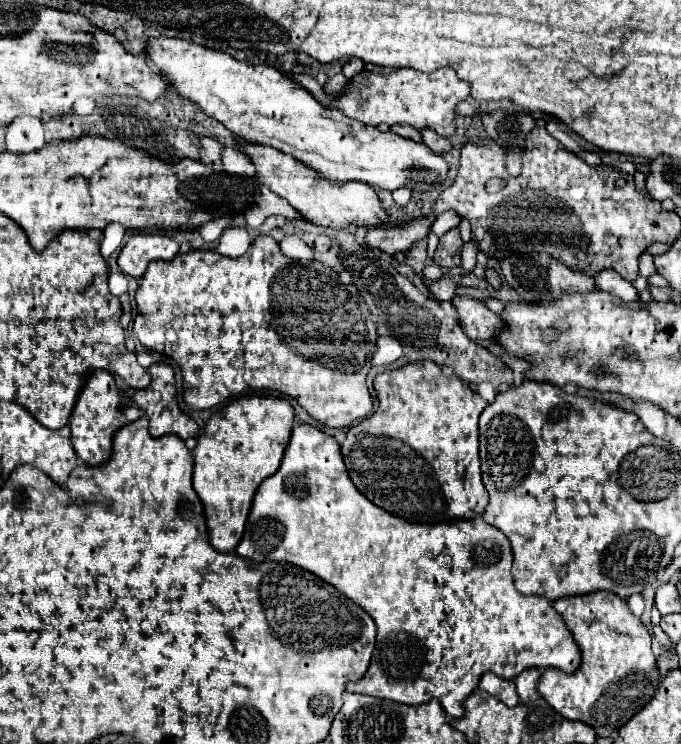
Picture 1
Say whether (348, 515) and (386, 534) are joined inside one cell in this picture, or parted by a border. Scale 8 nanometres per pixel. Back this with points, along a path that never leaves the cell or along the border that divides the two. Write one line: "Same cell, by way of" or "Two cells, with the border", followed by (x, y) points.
Same cell, by way of (364, 532)

